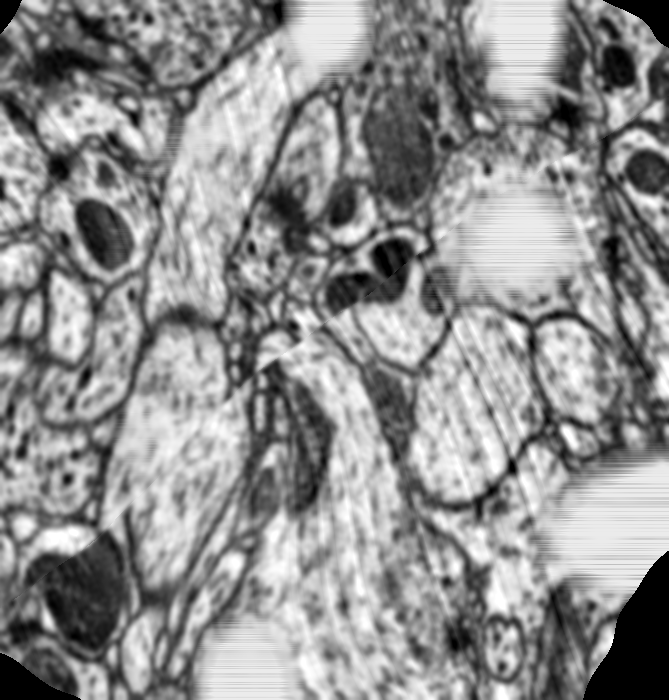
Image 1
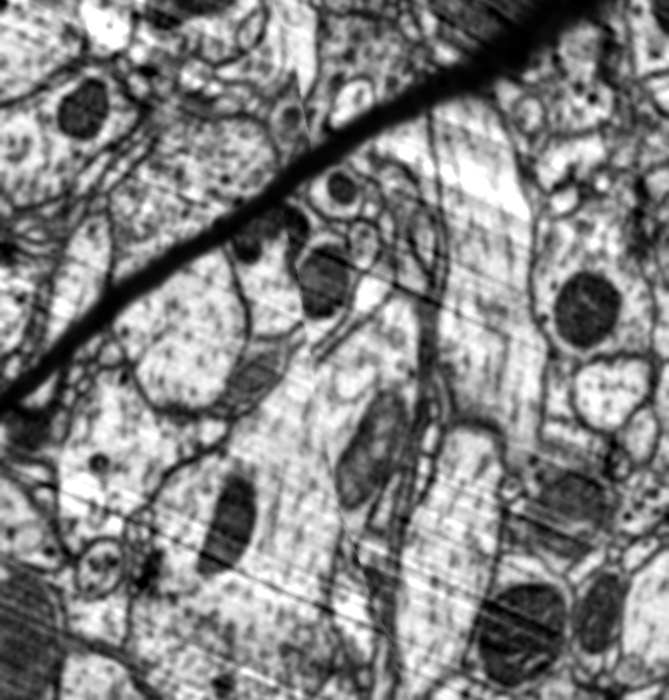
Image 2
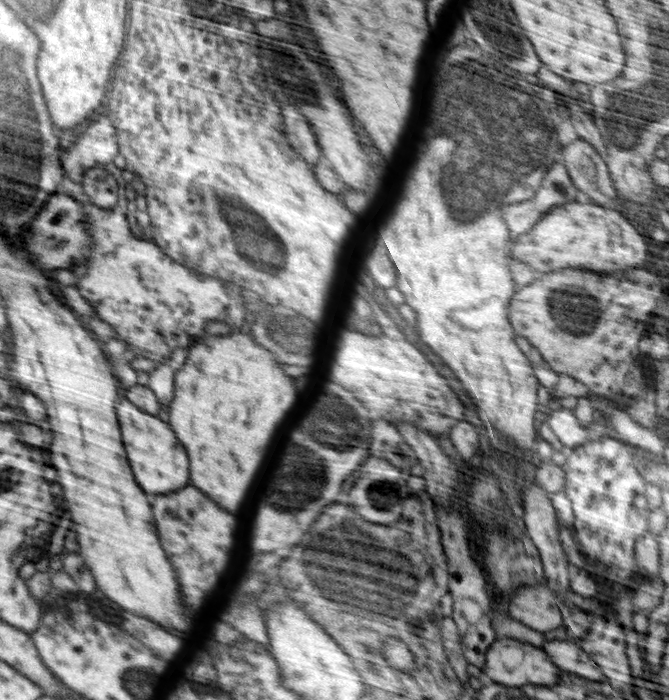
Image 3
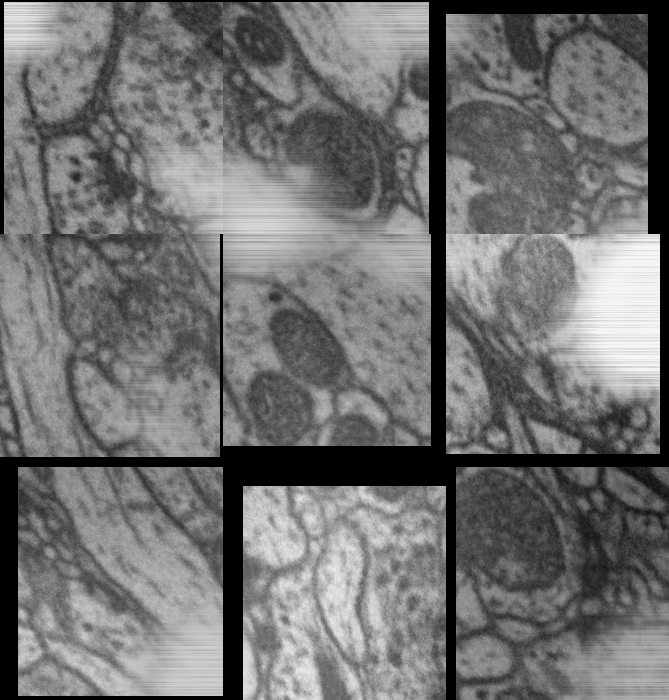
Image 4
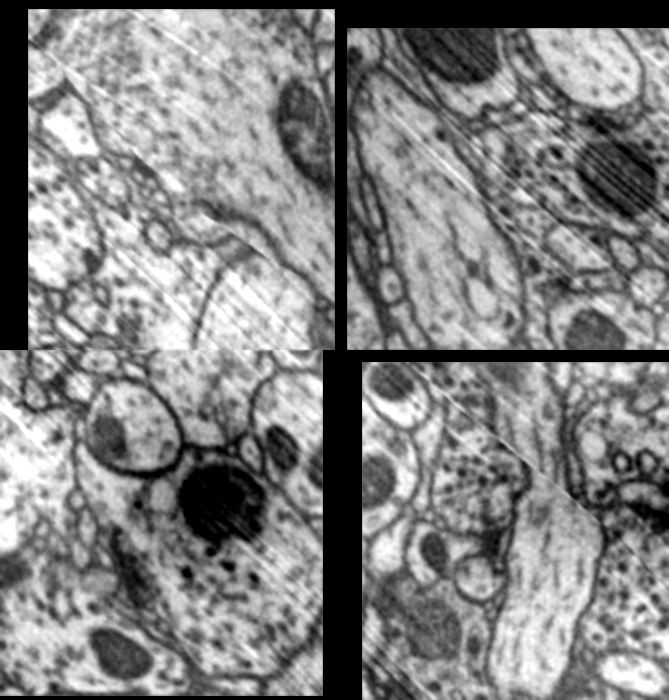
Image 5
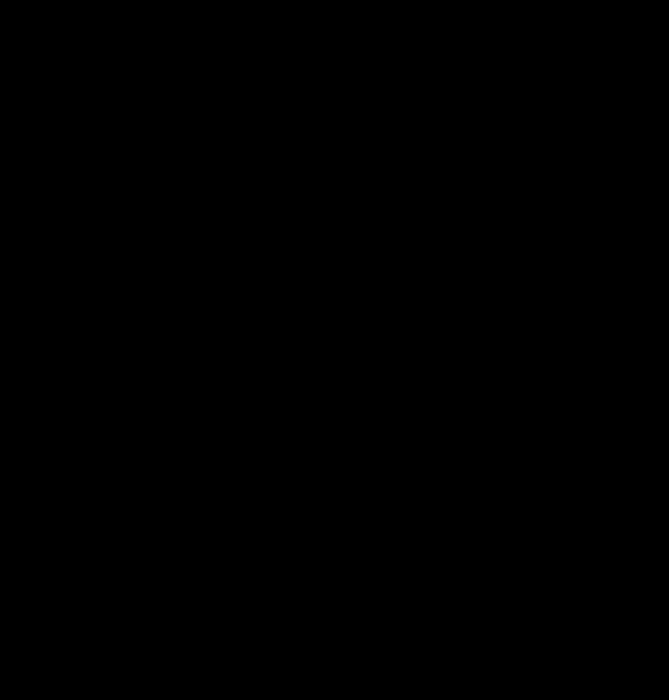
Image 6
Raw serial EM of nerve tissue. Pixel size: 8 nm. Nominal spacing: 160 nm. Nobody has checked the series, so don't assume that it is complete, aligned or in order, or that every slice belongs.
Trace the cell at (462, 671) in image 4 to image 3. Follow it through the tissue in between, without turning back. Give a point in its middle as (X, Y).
(507, 662)

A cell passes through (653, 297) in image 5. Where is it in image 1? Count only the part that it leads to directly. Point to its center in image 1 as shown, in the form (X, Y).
(25, 262)

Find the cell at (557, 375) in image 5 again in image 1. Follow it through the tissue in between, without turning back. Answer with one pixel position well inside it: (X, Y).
(100, 382)

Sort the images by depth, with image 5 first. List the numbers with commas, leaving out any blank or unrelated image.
5, 1, 2, 3, 4

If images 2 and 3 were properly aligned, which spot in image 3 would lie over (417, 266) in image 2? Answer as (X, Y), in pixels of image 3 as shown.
(436, 411)

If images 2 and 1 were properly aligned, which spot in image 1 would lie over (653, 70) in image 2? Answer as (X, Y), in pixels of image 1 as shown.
(41, 23)

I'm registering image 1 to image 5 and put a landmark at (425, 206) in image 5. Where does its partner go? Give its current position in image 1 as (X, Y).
(175, 426)

